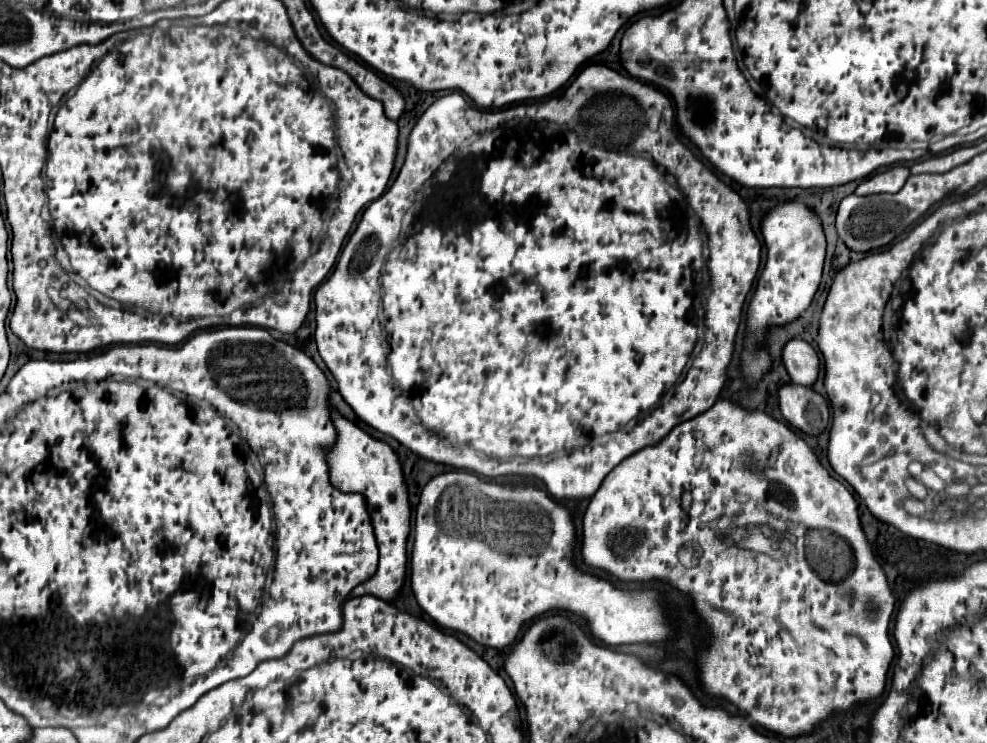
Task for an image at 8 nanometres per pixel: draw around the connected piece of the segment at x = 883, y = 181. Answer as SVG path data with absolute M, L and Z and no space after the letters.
M893 166L885 172L877 172L863 180L857 186L857 196L869 196L869 194L879 194L879 192L899 192L909 178L909 168L907 166Z

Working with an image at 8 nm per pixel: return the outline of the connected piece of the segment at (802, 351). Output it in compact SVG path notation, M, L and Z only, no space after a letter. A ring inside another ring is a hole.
M791 338L783 348L783 364L795 384L811 386L819 376L819 356L811 344Z

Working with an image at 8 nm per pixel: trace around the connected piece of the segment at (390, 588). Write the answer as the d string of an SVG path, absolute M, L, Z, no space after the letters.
M335 412L335 428L339 428L339 444L331 448L331 484L335 484L335 488L339 490L363 492L363 496L367 496L379 546L379 568L375 576L367 580L367 584L359 584L359 588L351 592L351 598L375 594L381 600L393 600L405 578L405 542L409 534L409 496L403 482L399 458L391 450L391 446L371 438L361 428L339 416L339 412Z

